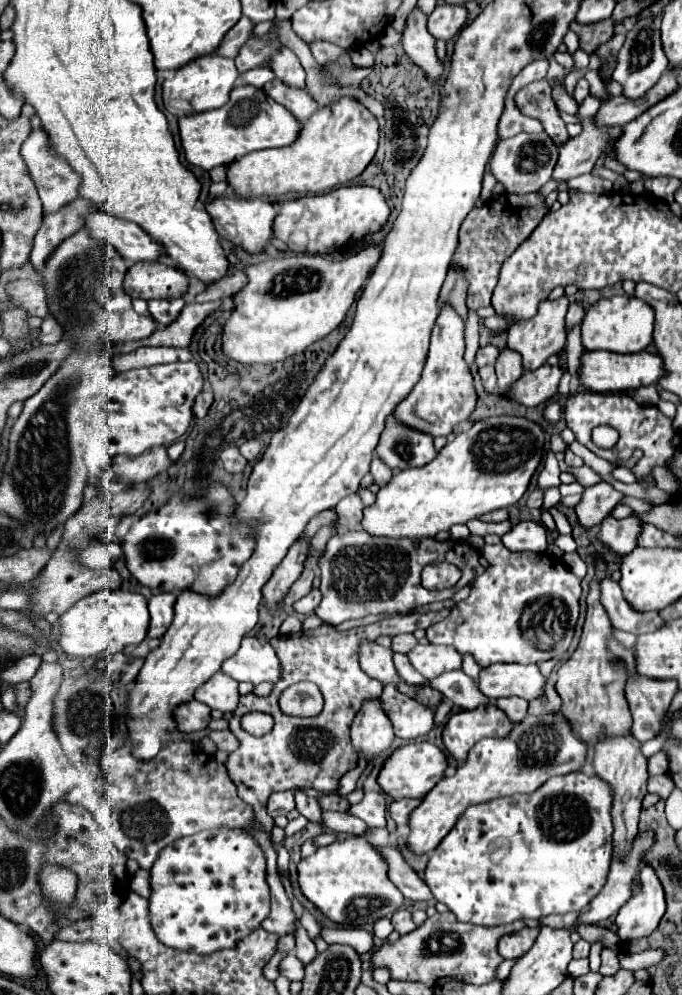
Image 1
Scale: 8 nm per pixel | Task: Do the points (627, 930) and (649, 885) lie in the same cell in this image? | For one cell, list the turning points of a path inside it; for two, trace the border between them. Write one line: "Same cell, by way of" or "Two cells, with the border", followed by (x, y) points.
Same cell, by way of (630, 920), (644, 911)

